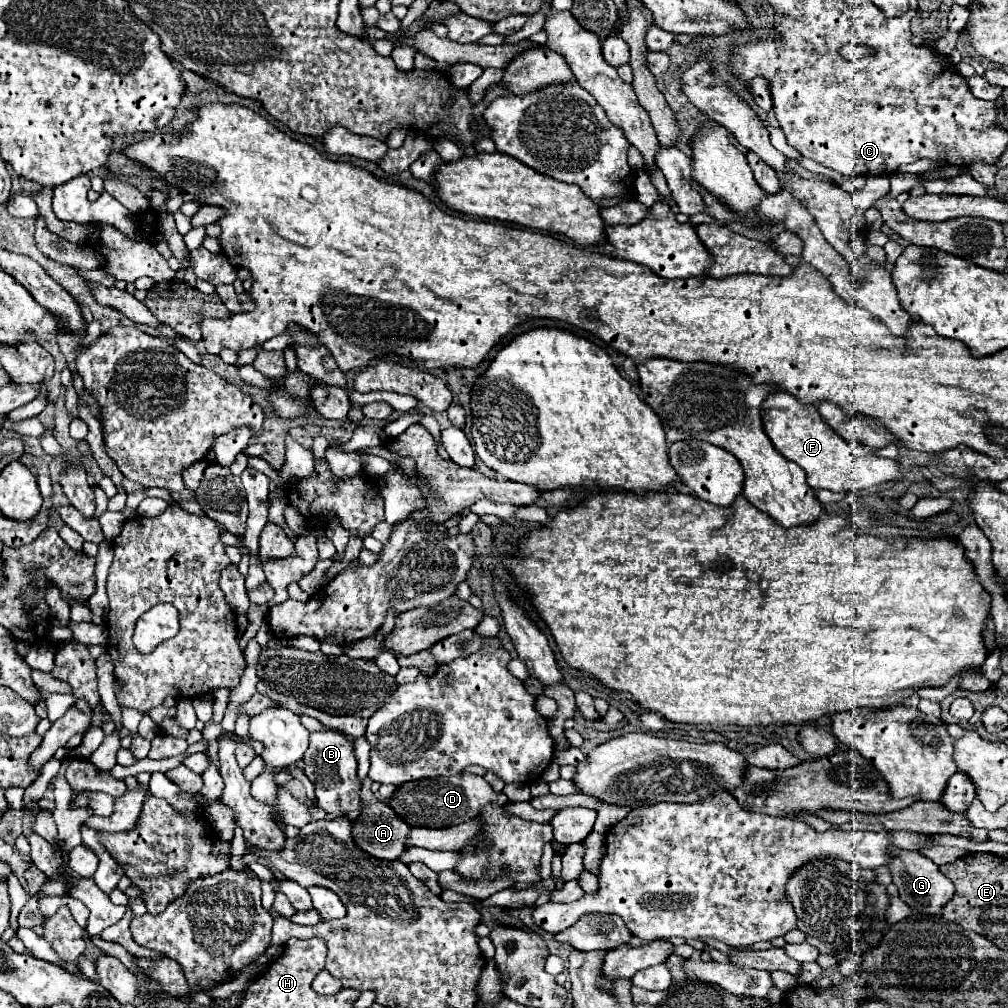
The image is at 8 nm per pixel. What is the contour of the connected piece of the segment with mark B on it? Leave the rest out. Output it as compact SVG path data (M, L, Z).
M324 727L322 731L310 733L310 745L304 753L304 773L316 789L316 805L328 811L328 819L346 813L350 821L360 813L360 781L356 777L356 757L354 757L354 737L340 733L338 729Z

